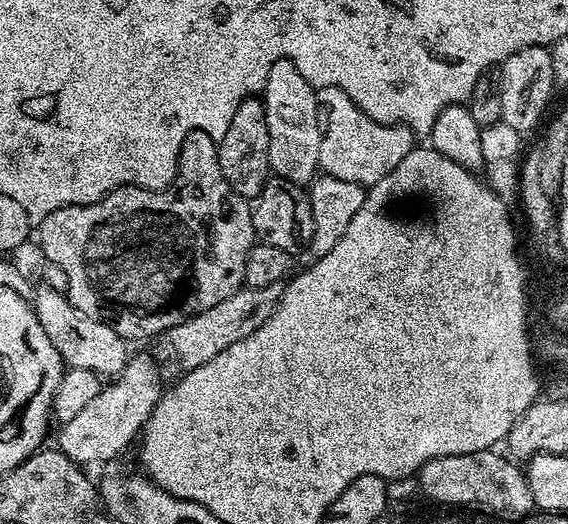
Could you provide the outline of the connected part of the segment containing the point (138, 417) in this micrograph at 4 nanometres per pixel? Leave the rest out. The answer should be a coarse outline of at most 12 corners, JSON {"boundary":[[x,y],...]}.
{"boundary":[[130,357],[60,427],[73,462],[112,463],[163,393],[149,358]]}

